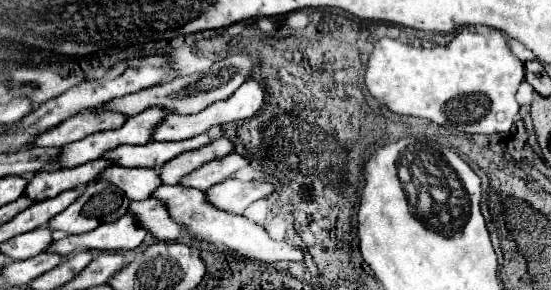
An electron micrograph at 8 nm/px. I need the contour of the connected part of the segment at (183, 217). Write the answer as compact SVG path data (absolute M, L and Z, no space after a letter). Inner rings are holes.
M175 184L175 186L159 186L159 188L155 190L155 196L151 196L151 198L163 200L163 204L167 204L167 210L171 210L173 220L175 220L177 224L183 224L183 228L185 228L193 238L197 238L197 240L201 240L201 242L209 242L209 244L221 246L223 250L229 250L229 252L233 252L235 256L239 256L239 258L243 258L243 260L257 260L257 262L267 262L267 264L271 264L271 262L275 260L275 256L271 256L271 254L275 252L275 250L271 248L271 238L267 236L267 232L265 232L261 226L257 226L255 222L251 222L251 220L247 220L247 218L243 218L243 216L237 216L237 214L231 214L231 212L223 212L223 210L211 206L211 204L207 202L207 196L203 196L201 190L183 188L183 186L177 186L177 184Z

